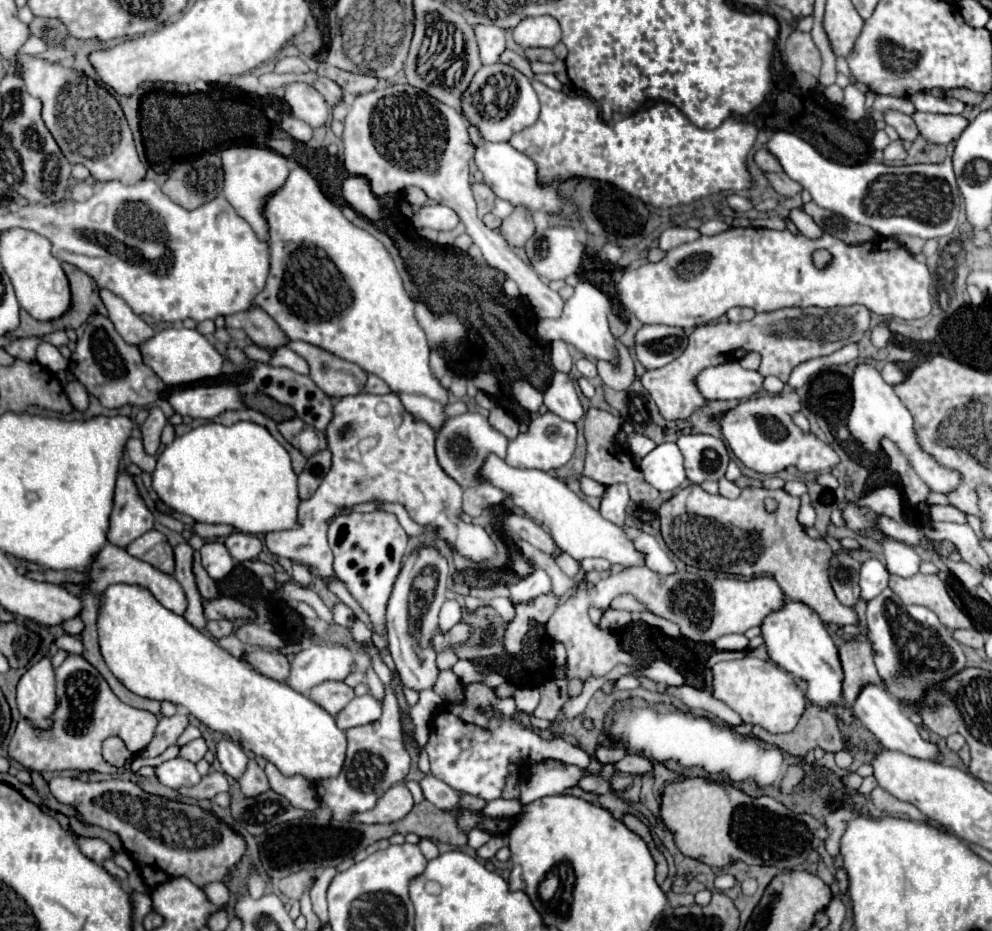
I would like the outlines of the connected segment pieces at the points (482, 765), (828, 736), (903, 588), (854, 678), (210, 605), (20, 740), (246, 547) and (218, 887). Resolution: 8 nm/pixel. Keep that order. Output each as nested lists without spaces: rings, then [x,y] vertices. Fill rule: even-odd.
[[[484,682],[464,684],[464,700],[460,704],[442,706],[432,720],[430,740],[424,748],[430,756],[430,772],[456,792],[490,802],[502,798],[502,788],[508,776],[516,774],[520,778],[532,764],[558,760],[580,768],[590,766],[590,756],[582,748],[560,736],[546,740],[514,718],[514,714],[514,698],[498,698],[496,690]]]
[[[810,704],[806,706],[798,726],[792,732],[786,734],[770,734],[760,726],[752,728],[752,736],[758,740],[764,740],[772,746],[778,746],[780,750],[802,758],[808,750],[820,746],[824,752],[840,752],[848,750],[848,742],[840,736],[838,720],[832,712]]]
[[[914,574],[910,578],[890,576],[890,588],[904,604],[920,604],[934,610],[948,630],[972,628],[970,618],[952,602],[946,584],[934,574]]]
[[[858,640],[844,642],[838,646],[838,656],[844,670],[842,698],[846,704],[852,704],[856,700],[860,684],[870,684],[870,682],[880,684],[872,660],[872,646],[868,642],[858,642]]]
[[[216,598],[216,600],[204,600],[204,614],[206,620],[254,620],[256,612],[252,610],[252,606],[242,604],[240,600],[234,598]]]
[[[68,656],[56,668],[56,696],[58,704],[50,716],[50,726],[46,732],[20,732],[20,722],[10,740],[8,752],[20,762],[26,770],[38,772],[60,772],[60,770],[78,770],[78,772],[104,772],[114,774],[116,768],[102,758],[102,742],[110,736],[124,740],[128,752],[138,754],[144,750],[158,726],[158,718],[150,712],[136,710],[116,698],[102,674],[86,662],[82,656]]]
[[[232,532],[224,544],[232,554],[232,558],[236,558],[238,562],[256,560],[258,554],[262,552],[262,542],[258,540],[258,536],[244,534],[244,532]]]
[[[222,882],[204,886],[204,892],[206,892],[206,896],[208,896],[214,904],[226,904],[226,902],[228,902],[228,888],[226,888]]]

